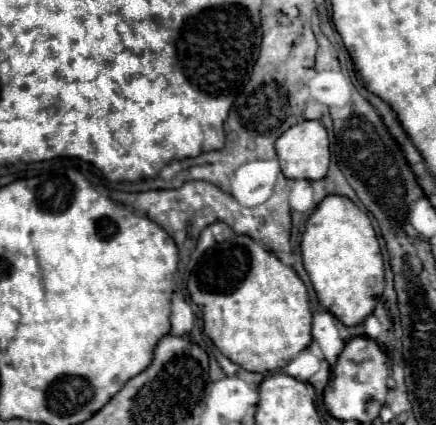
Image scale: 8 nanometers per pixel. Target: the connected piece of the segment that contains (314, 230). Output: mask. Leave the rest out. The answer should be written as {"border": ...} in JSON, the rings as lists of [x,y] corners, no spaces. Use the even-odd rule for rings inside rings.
{"border":[[[327,196],[305,224],[301,238],[303,266],[321,308],[345,326],[363,324],[383,294],[383,256],[369,216],[345,196]]]}

